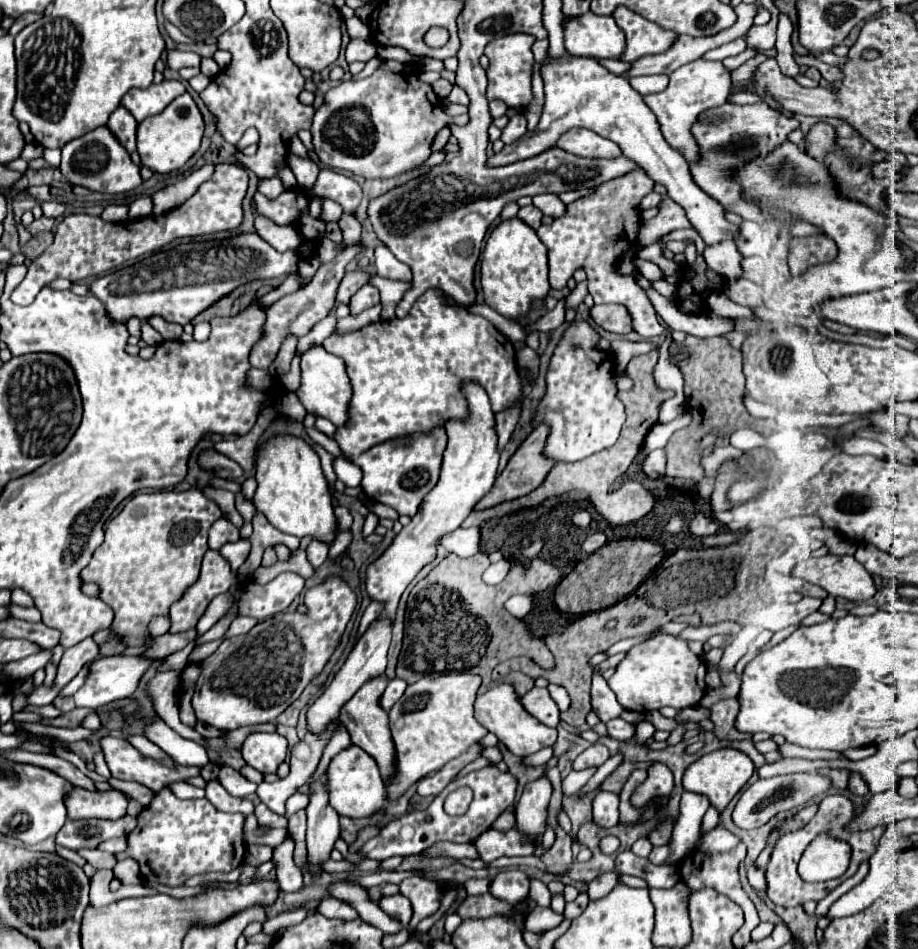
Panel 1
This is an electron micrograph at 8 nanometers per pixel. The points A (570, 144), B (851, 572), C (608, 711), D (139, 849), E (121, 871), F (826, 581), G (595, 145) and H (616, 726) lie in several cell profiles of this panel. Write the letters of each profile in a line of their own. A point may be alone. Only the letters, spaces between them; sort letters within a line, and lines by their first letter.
A G
B F
C
D
E
H

